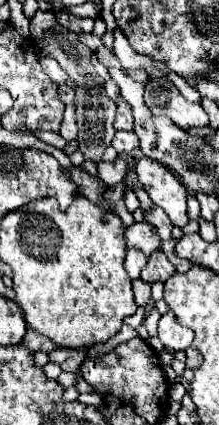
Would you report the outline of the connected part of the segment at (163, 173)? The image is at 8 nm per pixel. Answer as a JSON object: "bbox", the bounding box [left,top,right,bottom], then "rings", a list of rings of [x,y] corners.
{"bbox":[137,157,189,227],"rings":[[[141,157],[137,161],[137,179],[147,189],[151,201],[169,215],[175,227],[185,227],[189,223],[187,217],[187,191],[183,183],[173,175],[169,167],[157,163],[149,157]]]}

